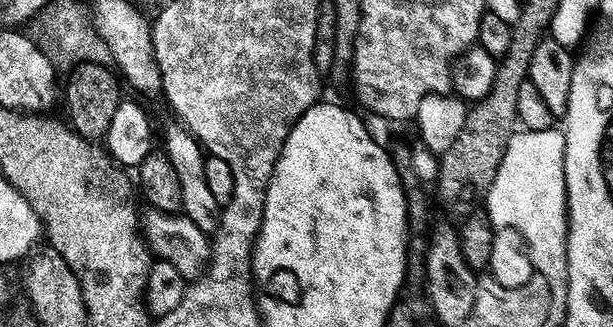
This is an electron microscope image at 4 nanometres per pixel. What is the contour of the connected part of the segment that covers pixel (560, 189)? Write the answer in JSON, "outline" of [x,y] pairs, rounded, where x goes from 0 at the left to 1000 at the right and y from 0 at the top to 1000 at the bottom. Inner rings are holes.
{"outline":[[[897,391],[894,398],[860,398],[852,394],[838,407],[830,434],[824,443],[824,474],[811,517],[811,535],[804,541],[804,560],[798,590],[790,596],[788,639],[803,688],[821,703],[838,703],[850,716],[850,731],[856,740],[856,758],[863,768],[863,789],[869,798],[869,823],[874,835],[884,838],[896,862],[896,878],[902,896],[904,927],[920,927],[922,896],[928,878],[928,832],[925,826],[925,734],[928,731],[928,661],[922,624],[922,416],[914,394]]]}

